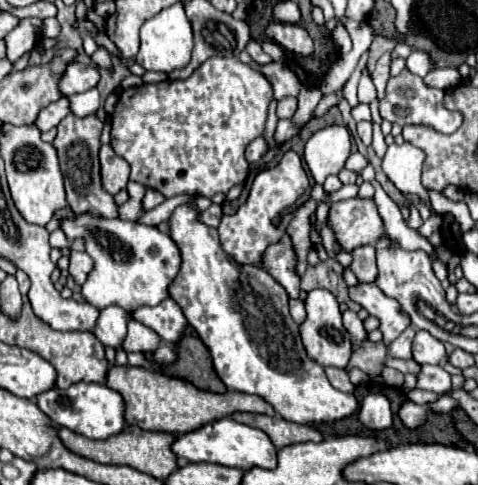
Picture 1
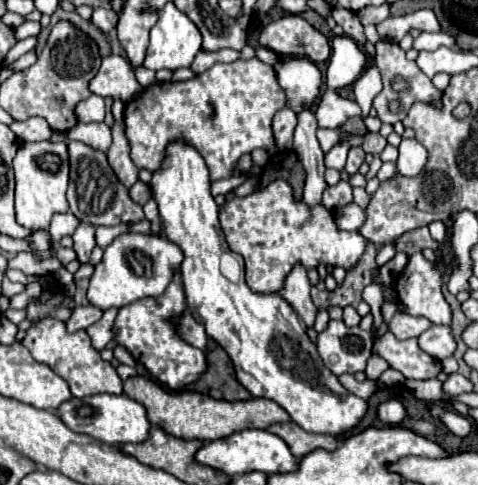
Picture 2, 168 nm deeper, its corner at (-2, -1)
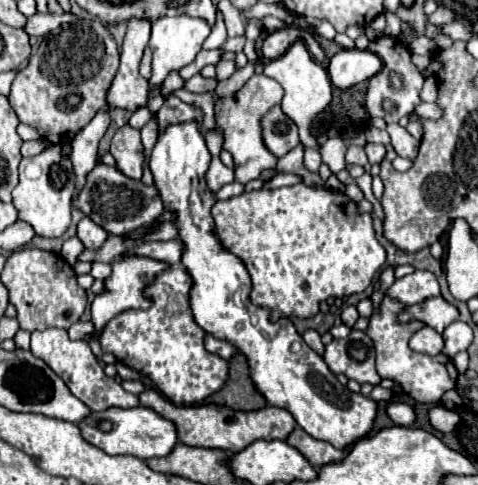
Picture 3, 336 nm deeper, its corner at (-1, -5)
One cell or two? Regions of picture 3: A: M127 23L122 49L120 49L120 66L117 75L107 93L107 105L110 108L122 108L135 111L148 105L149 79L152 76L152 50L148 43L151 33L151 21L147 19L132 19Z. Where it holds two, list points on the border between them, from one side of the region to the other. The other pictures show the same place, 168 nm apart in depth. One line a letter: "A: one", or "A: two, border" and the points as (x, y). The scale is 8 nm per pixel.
A: two, border (147, 46), (139, 62), (139, 72), (147, 80)

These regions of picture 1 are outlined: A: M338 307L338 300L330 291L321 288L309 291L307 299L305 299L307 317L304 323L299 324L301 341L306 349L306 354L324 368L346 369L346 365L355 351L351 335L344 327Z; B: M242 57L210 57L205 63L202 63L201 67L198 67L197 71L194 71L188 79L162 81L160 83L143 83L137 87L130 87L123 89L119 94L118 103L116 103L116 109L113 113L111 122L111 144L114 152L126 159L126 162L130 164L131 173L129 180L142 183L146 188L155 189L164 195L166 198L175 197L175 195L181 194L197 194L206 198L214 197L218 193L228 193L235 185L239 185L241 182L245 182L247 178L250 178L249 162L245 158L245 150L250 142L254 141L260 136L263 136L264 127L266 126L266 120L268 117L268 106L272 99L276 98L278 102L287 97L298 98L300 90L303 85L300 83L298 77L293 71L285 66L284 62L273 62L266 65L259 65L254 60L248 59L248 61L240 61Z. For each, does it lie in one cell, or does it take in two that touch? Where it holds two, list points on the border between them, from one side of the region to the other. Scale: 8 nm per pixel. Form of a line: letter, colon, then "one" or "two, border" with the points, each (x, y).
A: one
B: two, border (248, 61), (270, 83), (275, 97)

